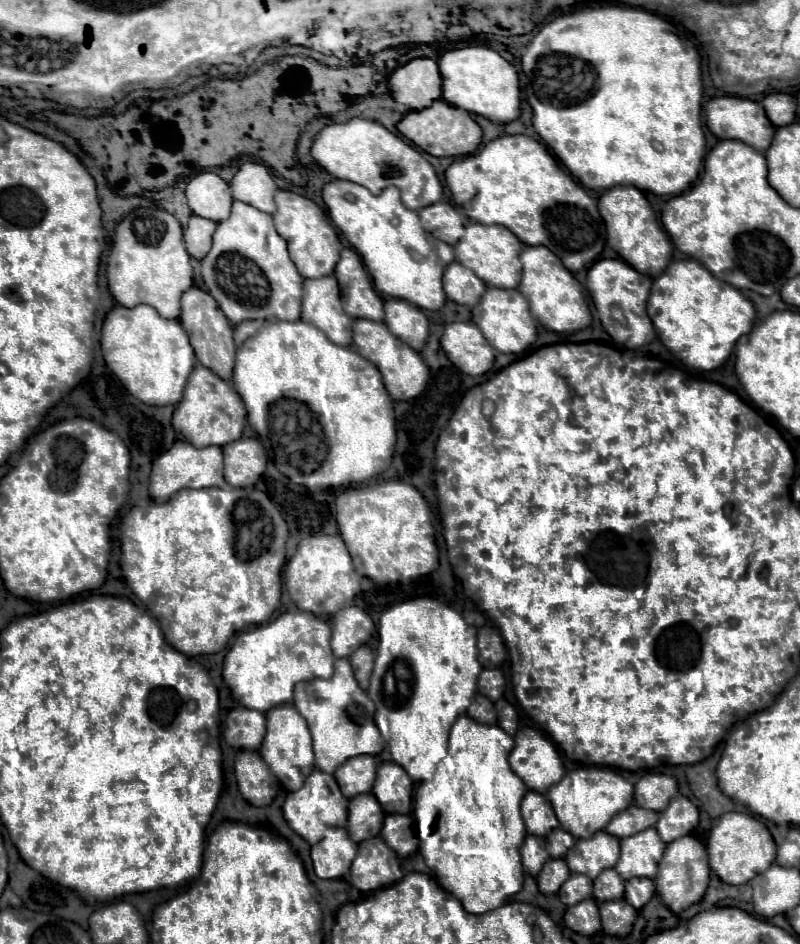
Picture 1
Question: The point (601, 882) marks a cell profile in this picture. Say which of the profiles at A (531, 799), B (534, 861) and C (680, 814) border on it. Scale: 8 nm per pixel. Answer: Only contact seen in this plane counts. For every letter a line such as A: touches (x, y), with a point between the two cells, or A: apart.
A: apart
B: apart
C: apart

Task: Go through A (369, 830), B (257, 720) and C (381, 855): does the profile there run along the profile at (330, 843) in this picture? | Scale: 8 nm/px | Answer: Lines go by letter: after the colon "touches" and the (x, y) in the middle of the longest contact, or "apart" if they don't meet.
A: touches (349, 836)
B: apart
C: touches (352, 860)

